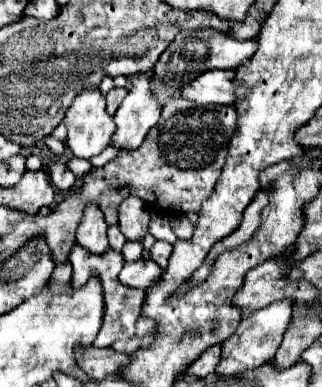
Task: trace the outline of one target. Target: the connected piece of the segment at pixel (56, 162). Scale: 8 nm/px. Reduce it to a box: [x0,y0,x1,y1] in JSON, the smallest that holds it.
[49,157,75,191]

